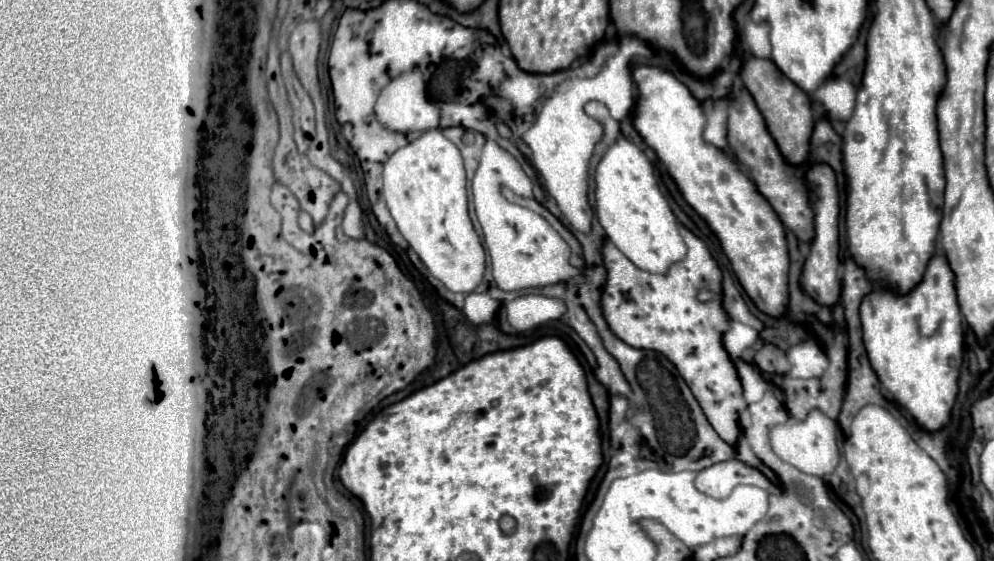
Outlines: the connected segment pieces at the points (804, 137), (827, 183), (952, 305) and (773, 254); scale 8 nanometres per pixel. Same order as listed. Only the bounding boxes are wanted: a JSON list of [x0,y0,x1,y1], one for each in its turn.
[[741,57,813,165],[801,163,841,305],[859,255,963,431],[631,65,789,317]]

